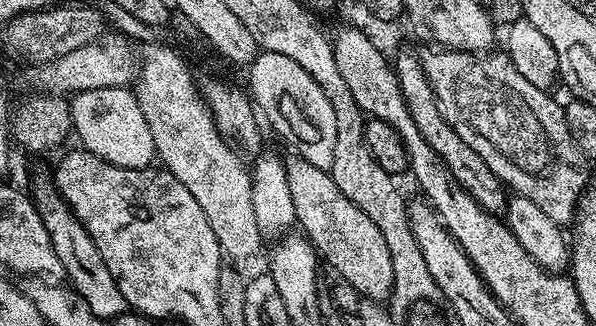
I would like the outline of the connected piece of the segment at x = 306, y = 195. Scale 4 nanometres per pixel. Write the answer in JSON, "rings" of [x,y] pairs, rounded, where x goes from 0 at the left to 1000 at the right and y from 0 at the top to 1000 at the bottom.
{"rings":[[[503,482],[478,488],[482,567],[488,567],[488,610],[495,617],[497,693],[525,748],[540,798],[545,794],[567,831],[570,853],[601,890],[604,908],[619,923],[651,920],[659,896],[659,828],[656,825],[656,764],[636,715],[636,690],[596,629],[582,617],[562,567],[557,537],[542,518],[529,518],[522,494]]]}

